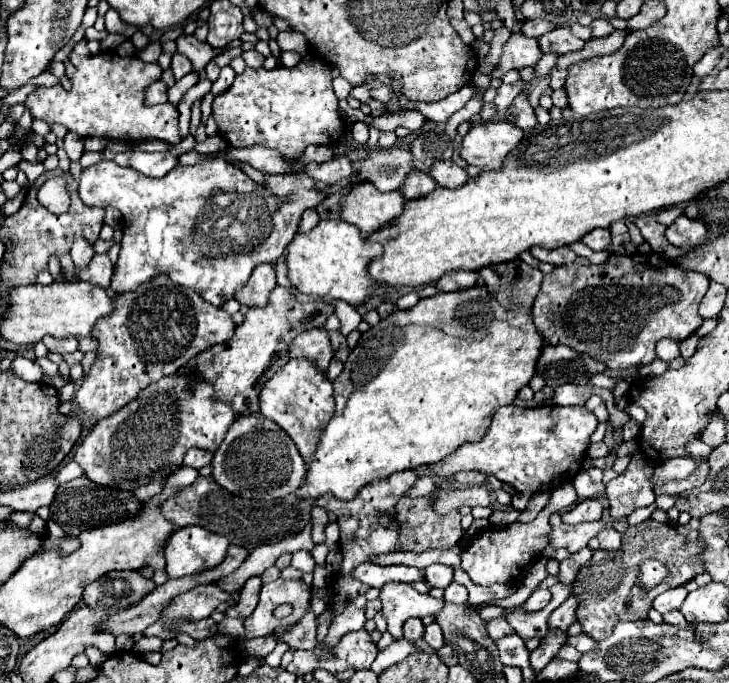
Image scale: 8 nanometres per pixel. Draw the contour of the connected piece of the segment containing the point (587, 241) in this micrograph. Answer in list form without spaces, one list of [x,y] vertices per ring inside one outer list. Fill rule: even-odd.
[[[594,229],[588,235],[584,235],[580,241],[594,251],[602,251],[610,243],[610,229]]]

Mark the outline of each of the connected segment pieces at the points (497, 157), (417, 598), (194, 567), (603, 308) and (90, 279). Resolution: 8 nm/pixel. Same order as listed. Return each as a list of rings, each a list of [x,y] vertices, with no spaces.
[[[508,121],[476,123],[462,139],[460,157],[468,165],[476,165],[482,171],[502,167],[504,157],[518,147],[524,131]]]
[[[386,583],[380,589],[382,611],[388,621],[388,633],[396,639],[402,637],[402,625],[408,617],[424,617],[436,615],[444,605],[442,599],[434,599],[432,595],[418,593],[412,585],[404,583]]]
[[[202,527],[178,529],[164,547],[166,573],[168,577],[178,579],[212,569],[224,561],[228,545],[224,535],[204,531]]]
[[[650,253],[650,255],[612,255],[604,265],[592,265],[588,259],[584,257],[578,257],[576,263],[572,265],[560,265],[552,271],[552,275],[546,275],[544,281],[542,281],[542,289],[532,305],[532,317],[536,321],[536,327],[538,331],[542,331],[546,343],[550,345],[566,345],[566,347],[572,347],[574,351],[580,351],[580,353],[588,353],[592,355],[594,359],[600,359],[602,363],[606,363],[610,369],[630,369],[630,367],[640,367],[640,365],[648,365],[650,361],[656,359],[656,343],[664,337],[670,337],[670,339],[676,339],[676,341],[682,341],[686,337],[690,337],[700,325],[702,325],[702,319],[698,317],[698,311],[696,307],[700,305],[700,299],[704,297],[704,293],[708,291],[708,285],[710,285],[710,279],[702,273],[694,273],[694,271],[684,271],[680,267],[676,267],[672,261],[666,259],[666,271],[664,271],[664,259],[658,257],[656,253]]]
[[[96,253],[84,269],[76,269],[76,279],[106,289],[112,279],[112,261],[106,253]]]

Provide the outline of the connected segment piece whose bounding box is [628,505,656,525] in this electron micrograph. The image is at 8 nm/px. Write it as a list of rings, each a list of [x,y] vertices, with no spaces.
[[[650,505],[650,507],[642,507],[642,509],[636,509],[632,515],[628,515],[628,523],[630,523],[630,525],[636,525],[636,523],[642,523],[642,521],[648,521],[654,509],[656,509],[654,505]]]

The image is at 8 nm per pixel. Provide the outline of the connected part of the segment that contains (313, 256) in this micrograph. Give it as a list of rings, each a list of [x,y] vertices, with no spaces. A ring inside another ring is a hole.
[[[340,219],[320,221],[306,235],[298,231],[284,251],[288,279],[298,291],[308,295],[344,299],[350,305],[364,303],[370,295],[374,295],[382,287],[368,275],[368,263],[376,259],[380,253],[382,253],[380,243],[366,243],[354,225]]]

